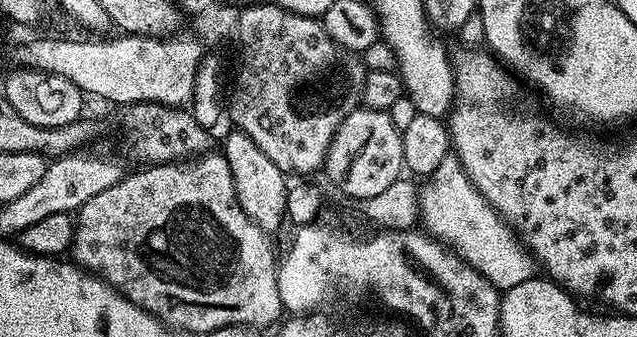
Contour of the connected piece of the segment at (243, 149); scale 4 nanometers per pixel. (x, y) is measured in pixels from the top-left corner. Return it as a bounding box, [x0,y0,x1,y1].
[221,130,289,234]

